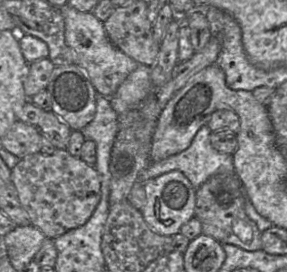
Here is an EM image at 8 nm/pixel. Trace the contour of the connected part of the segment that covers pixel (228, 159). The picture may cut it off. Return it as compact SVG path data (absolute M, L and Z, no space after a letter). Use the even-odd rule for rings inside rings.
M203 125L194 136L190 146L179 154L172 155L158 162L151 162L138 177L138 182L171 171L182 172L195 189L198 189L210 177L219 173L235 173L233 154L221 153L210 143L211 130Z

